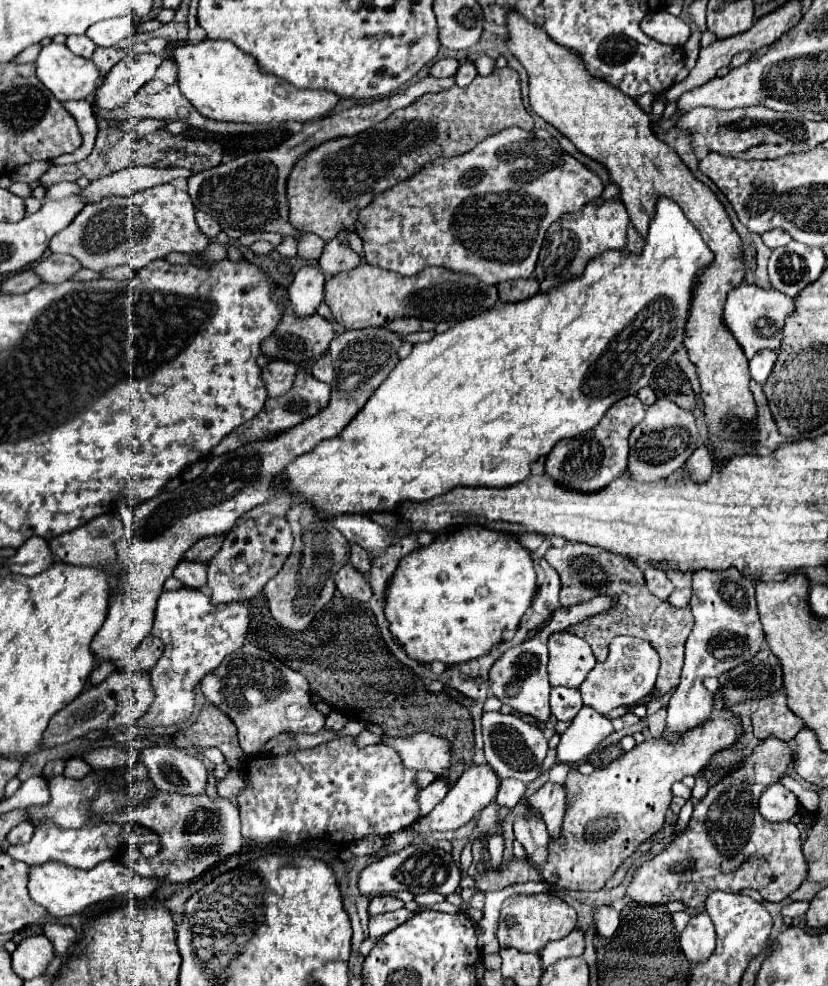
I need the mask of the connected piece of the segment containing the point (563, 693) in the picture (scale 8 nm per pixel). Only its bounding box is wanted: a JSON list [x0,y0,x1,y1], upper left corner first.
[551,688,583,722]

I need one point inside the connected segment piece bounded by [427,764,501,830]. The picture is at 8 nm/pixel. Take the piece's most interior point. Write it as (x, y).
(476, 788)

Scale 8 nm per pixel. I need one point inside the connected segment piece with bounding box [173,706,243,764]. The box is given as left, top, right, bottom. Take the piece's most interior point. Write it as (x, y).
(213, 729)

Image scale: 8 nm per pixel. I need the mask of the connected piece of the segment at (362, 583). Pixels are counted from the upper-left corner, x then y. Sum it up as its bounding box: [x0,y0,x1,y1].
[335,566,373,604]

